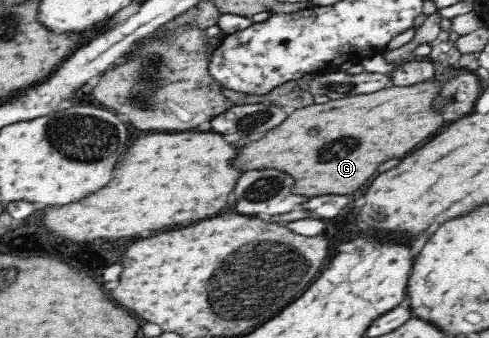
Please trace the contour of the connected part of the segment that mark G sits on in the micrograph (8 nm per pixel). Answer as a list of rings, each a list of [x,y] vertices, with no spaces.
[[[433,78],[415,86],[391,86],[373,94],[348,96],[345,100],[327,104],[313,103],[302,109],[289,111],[285,122],[277,130],[269,132],[263,140],[245,144],[233,164],[237,164],[237,168],[241,168],[243,172],[251,168],[277,168],[281,172],[289,172],[289,176],[295,178],[293,192],[301,196],[353,194],[375,174],[379,164],[391,158],[407,156],[417,144],[433,136],[445,124],[441,112],[433,108],[433,100],[441,92],[441,86],[443,82]]]

